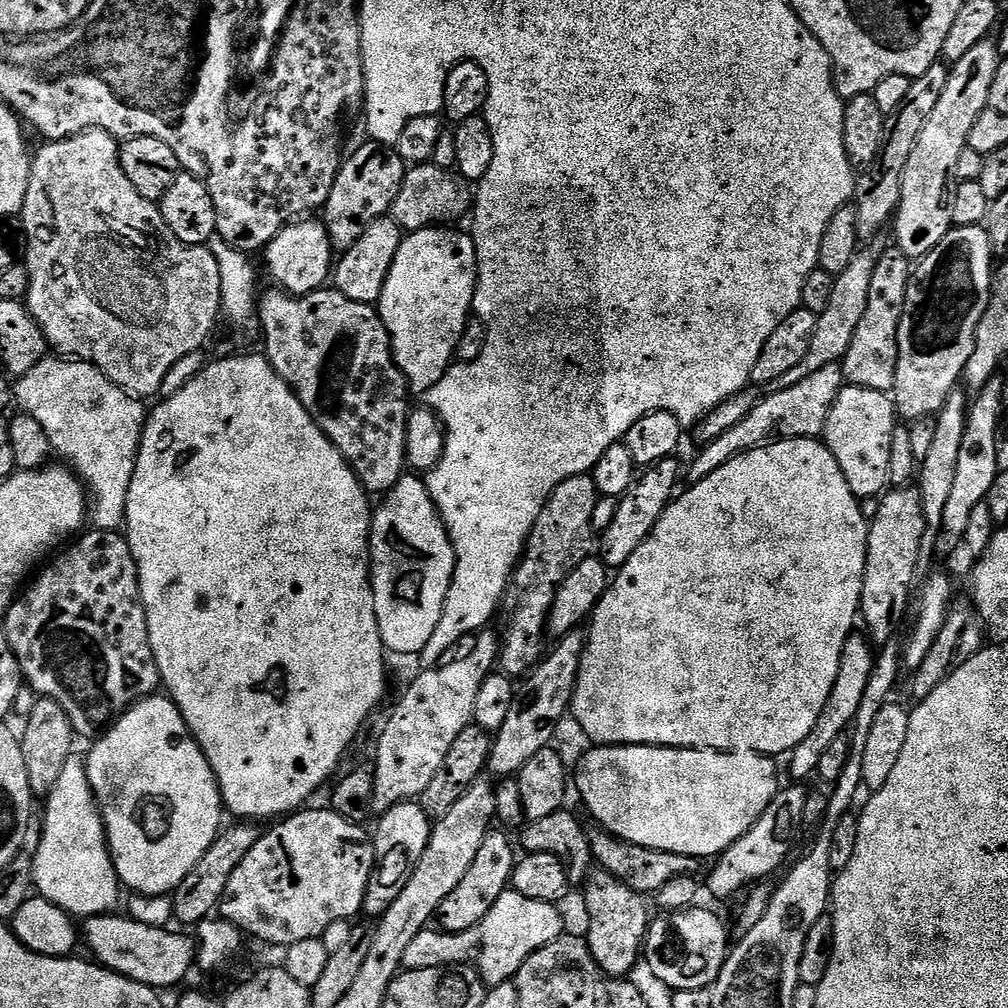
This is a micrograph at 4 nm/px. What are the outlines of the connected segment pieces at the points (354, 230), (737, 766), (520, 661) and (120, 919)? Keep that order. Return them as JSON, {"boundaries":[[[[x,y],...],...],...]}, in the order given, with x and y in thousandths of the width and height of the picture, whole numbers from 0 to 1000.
{"boundaries":[[[[361,141],[361,144],[342,158],[331,177],[327,196],[323,196],[319,207],[319,221],[329,238],[330,247],[340,252],[367,224],[367,220],[382,217],[389,209],[391,196],[399,188],[403,164],[401,158],[393,152],[392,146],[372,141]]],[[[613,738],[610,740],[587,740],[575,754],[569,763],[569,773],[573,780],[575,798],[589,813],[594,820],[602,828],[619,834],[621,837],[628,837],[634,841],[644,841],[645,843],[657,843],[665,847],[677,847],[678,849],[688,849],[691,851],[709,851],[715,845],[719,845],[764,800],[764,796],[769,792],[770,787],[776,781],[776,775],[770,771],[771,755],[765,750],[753,750],[747,746],[705,746],[699,742],[652,742],[650,738]]],[[[580,470],[578,472],[570,472],[569,474],[562,474],[562,478],[558,478],[551,486],[546,490],[546,494],[542,498],[542,502],[538,506],[538,510],[534,510],[534,518],[528,524],[528,529],[524,531],[524,538],[520,542],[520,551],[516,553],[515,560],[512,561],[512,566],[509,567],[506,576],[507,582],[505,582],[502,588],[502,603],[504,599],[504,616],[500,619],[500,627],[498,626],[498,638],[496,640],[496,654],[494,656],[495,666],[499,667],[501,671],[507,673],[519,673],[536,658],[538,652],[542,647],[542,639],[540,643],[540,631],[542,632],[542,624],[544,622],[544,607],[548,603],[548,598],[552,592],[552,584],[556,582],[556,578],[559,577],[565,569],[565,565],[569,565],[569,562],[573,562],[576,558],[584,555],[589,548],[589,525],[587,519],[589,518],[589,502],[593,495],[593,489],[586,471]]],[[[126,907],[88,909],[81,917],[81,937],[87,939],[86,947],[102,960],[128,968],[138,976],[164,982],[181,975],[189,966],[190,960],[192,964],[196,943],[195,934],[189,928],[182,929],[171,924],[144,919]]]]}

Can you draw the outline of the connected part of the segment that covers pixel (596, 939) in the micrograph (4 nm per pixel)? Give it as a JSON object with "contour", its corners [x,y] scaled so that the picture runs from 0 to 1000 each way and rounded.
{"contour":[[[591,863],[584,868],[577,884],[581,891],[581,932],[583,940],[587,943],[587,949],[593,954],[593,958],[604,970],[619,970],[623,963],[634,953],[637,948],[639,930],[643,927],[645,908],[639,898],[640,890],[636,886],[625,883],[625,879],[618,872],[612,871],[605,865]]]}

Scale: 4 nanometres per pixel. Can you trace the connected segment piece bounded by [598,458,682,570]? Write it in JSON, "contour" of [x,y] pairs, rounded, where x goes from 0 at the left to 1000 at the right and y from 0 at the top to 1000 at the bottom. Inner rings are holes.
{"contour":[[[664,454],[646,461],[640,467],[643,469],[640,472],[638,469],[623,485],[622,490],[614,493],[609,506],[609,514],[593,536],[594,555],[598,556],[604,564],[614,565],[625,554],[625,550],[629,550],[629,546],[633,546],[633,542],[637,542],[637,538],[641,538],[641,534],[649,526],[653,514],[657,514],[657,510],[667,499],[673,488],[671,479],[674,478],[675,472],[677,476],[677,464],[674,464],[670,460],[671,458],[670,455]]]}

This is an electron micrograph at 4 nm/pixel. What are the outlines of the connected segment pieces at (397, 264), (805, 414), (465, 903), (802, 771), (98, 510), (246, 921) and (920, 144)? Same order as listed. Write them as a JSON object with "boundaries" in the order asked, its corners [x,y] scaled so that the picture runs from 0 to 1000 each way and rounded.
{"boundaries":[[[[430,224],[420,226],[414,230],[404,231],[397,239],[395,252],[391,252],[391,264],[387,264],[387,272],[383,276],[383,284],[379,288],[375,299],[377,317],[383,323],[385,334],[389,340],[389,356],[393,358],[394,363],[399,367],[399,371],[404,375],[410,390],[423,391],[443,371],[444,366],[449,364],[452,344],[456,342],[456,337],[460,333],[460,326],[465,324],[466,314],[469,313],[468,297],[472,291],[472,245],[463,229],[447,230],[446,227],[447,225],[444,224]]],[[[833,361],[815,363],[815,367],[811,367],[809,371],[804,371],[804,375],[796,375],[788,383],[784,383],[775,389],[763,388],[762,394],[751,396],[748,407],[732,419],[732,423],[724,423],[716,435],[708,435],[708,438],[697,441],[694,448],[687,456],[687,461],[681,464],[681,472],[684,477],[689,478],[708,470],[712,462],[724,458],[737,448],[743,448],[749,444],[757,444],[758,441],[771,437],[801,437],[803,435],[813,435],[817,432],[819,415],[823,411],[823,403],[827,403],[827,395],[839,383],[837,366]]],[[[484,824],[478,843],[474,843],[474,851],[470,851],[466,863],[462,863],[462,871],[458,871],[458,875],[454,875],[453,881],[446,886],[446,891],[438,895],[435,906],[435,917],[437,913],[436,920],[439,924],[457,925],[466,923],[466,919],[474,919],[474,915],[478,915],[478,911],[486,907],[486,899],[490,899],[490,895],[494,895],[494,891],[498,891],[498,887],[505,884],[508,864],[512,862],[514,845],[510,837],[510,842],[508,842],[503,824],[492,824]]],[[[842,633],[835,641],[831,673],[827,677],[827,685],[823,685],[823,692],[819,692],[819,700],[812,716],[808,716],[808,724],[804,724],[804,728],[796,732],[796,736],[791,742],[787,742],[781,751],[782,766],[787,775],[798,776],[801,775],[801,770],[809,768],[810,761],[816,756],[817,749],[828,740],[829,733],[844,723],[845,713],[851,708],[851,700],[855,700],[855,688],[859,685],[859,677],[863,677],[863,669],[869,663],[870,648],[860,634],[849,634]]],[[[45,355],[42,359],[38,359],[34,363],[34,367],[30,367],[25,373],[19,374],[14,381],[14,401],[23,412],[28,416],[38,419],[42,423],[42,427],[46,427],[46,435],[50,435],[52,443],[57,453],[61,452],[63,459],[70,464],[76,472],[79,473],[86,491],[89,493],[89,516],[91,516],[96,525],[100,528],[114,528],[123,519],[123,511],[125,510],[125,490],[129,486],[129,474],[133,470],[133,462],[135,461],[135,451],[139,445],[139,431],[143,427],[143,419],[145,416],[145,405],[142,405],[140,398],[134,393],[129,393],[116,383],[113,379],[109,379],[109,375],[105,375],[105,371],[101,371],[101,367],[97,367],[91,361],[83,361],[79,357],[68,357],[66,355]]],[[[328,801],[310,802],[305,804],[295,804],[285,812],[279,813],[277,815],[271,816],[267,825],[263,824],[256,835],[252,835],[252,843],[248,843],[248,847],[244,847],[244,851],[240,851],[240,855],[236,855],[236,863],[232,863],[232,867],[228,867],[228,875],[224,875],[224,883],[218,892],[216,902],[217,908],[226,916],[237,921],[239,926],[255,929],[258,933],[263,933],[266,937],[279,937],[285,938],[292,935],[304,935],[305,933],[315,933],[320,930],[322,923],[331,915],[339,915],[340,913],[352,914],[353,908],[358,908],[361,892],[363,891],[363,879],[369,870],[369,862],[373,860],[373,842],[370,834],[360,824],[358,818],[351,817],[339,812]]],[[[976,40],[943,64],[934,99],[911,135],[896,170],[892,204],[885,220],[890,247],[902,258],[911,258],[931,244],[945,223],[950,158],[959,146],[962,128],[970,113],[980,106],[981,91],[992,55],[985,41]]]]}

